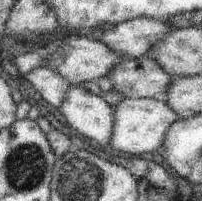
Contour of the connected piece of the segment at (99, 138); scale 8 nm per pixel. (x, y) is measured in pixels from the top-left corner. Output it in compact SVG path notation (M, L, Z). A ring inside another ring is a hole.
M71 84L60 110L73 131L98 144L111 144L115 114L102 97Z

